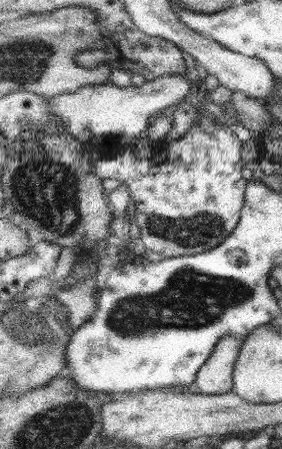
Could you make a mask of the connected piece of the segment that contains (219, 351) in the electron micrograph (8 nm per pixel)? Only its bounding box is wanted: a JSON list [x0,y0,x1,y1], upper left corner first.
[195,335,242,395]

